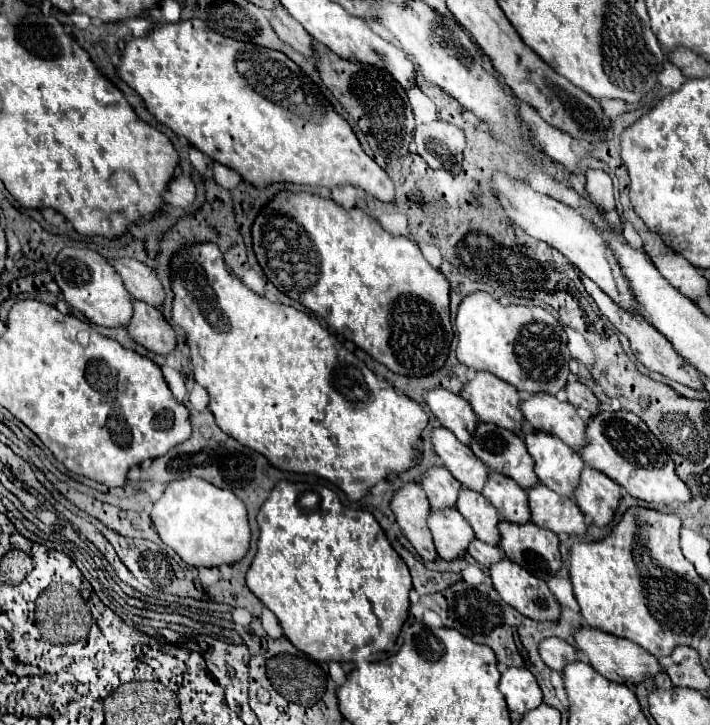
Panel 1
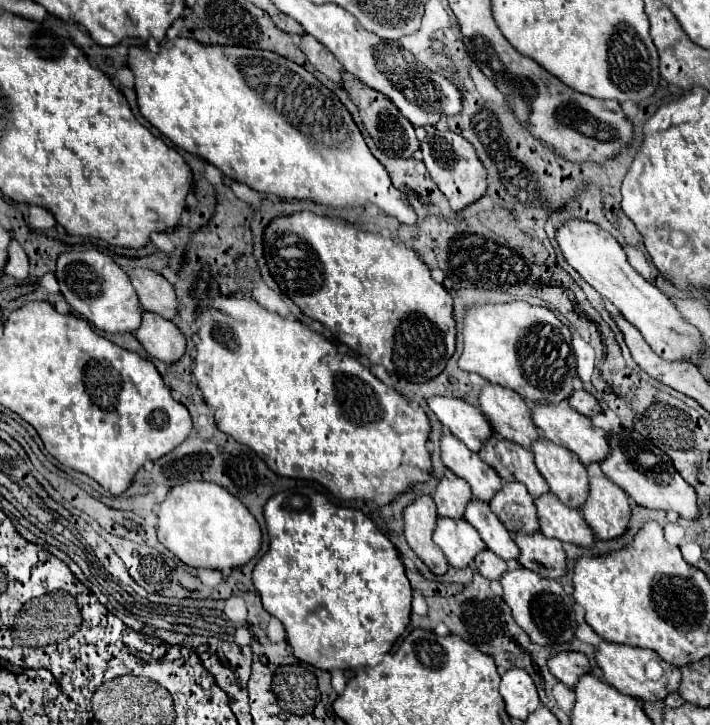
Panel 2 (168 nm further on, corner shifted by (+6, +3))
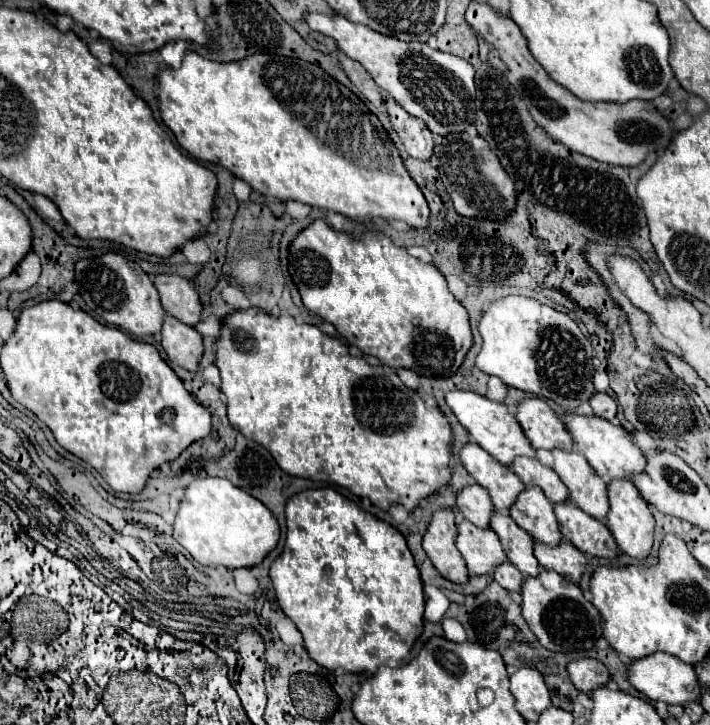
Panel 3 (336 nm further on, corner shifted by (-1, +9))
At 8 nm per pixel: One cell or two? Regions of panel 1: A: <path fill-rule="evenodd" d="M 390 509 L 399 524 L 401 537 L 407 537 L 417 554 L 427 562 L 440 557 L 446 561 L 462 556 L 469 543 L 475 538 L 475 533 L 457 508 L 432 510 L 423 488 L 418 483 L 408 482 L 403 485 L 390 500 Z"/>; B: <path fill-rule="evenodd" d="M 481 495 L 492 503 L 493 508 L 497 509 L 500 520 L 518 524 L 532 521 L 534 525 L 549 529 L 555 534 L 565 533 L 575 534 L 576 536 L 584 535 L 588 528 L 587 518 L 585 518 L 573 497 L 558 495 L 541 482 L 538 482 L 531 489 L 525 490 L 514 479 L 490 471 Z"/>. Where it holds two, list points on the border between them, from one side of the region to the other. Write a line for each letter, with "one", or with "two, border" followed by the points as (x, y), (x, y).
A: two, border (432, 510), (427, 515), (426, 522), (438, 556)
B: two, border (526, 490), (528, 505), (530, 520)

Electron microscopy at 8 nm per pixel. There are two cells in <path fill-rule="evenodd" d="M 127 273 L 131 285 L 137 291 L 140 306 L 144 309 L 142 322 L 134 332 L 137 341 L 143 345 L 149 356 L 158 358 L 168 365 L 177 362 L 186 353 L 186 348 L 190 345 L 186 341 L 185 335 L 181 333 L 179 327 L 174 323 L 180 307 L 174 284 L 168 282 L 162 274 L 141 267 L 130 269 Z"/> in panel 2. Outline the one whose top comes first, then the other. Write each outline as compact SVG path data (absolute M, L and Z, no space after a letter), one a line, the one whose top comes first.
M141 267L130 269L127 273L144 311L174 321L180 307L174 284L168 282L162 274Z
M144 311L142 322L134 335L149 356L168 365L180 360L190 346L174 321L152 312Z

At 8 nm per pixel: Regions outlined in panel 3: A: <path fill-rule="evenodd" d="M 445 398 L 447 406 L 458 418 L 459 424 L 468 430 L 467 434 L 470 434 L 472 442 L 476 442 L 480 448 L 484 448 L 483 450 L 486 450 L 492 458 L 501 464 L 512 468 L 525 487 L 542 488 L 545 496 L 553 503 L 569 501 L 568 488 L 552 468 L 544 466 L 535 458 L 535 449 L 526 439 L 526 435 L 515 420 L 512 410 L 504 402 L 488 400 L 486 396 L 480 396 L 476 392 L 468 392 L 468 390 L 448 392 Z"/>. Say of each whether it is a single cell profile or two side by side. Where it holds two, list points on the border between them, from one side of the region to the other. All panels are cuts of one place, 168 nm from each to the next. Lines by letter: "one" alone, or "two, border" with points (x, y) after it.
A: two, border (534, 457), (519, 455), (509, 466)

